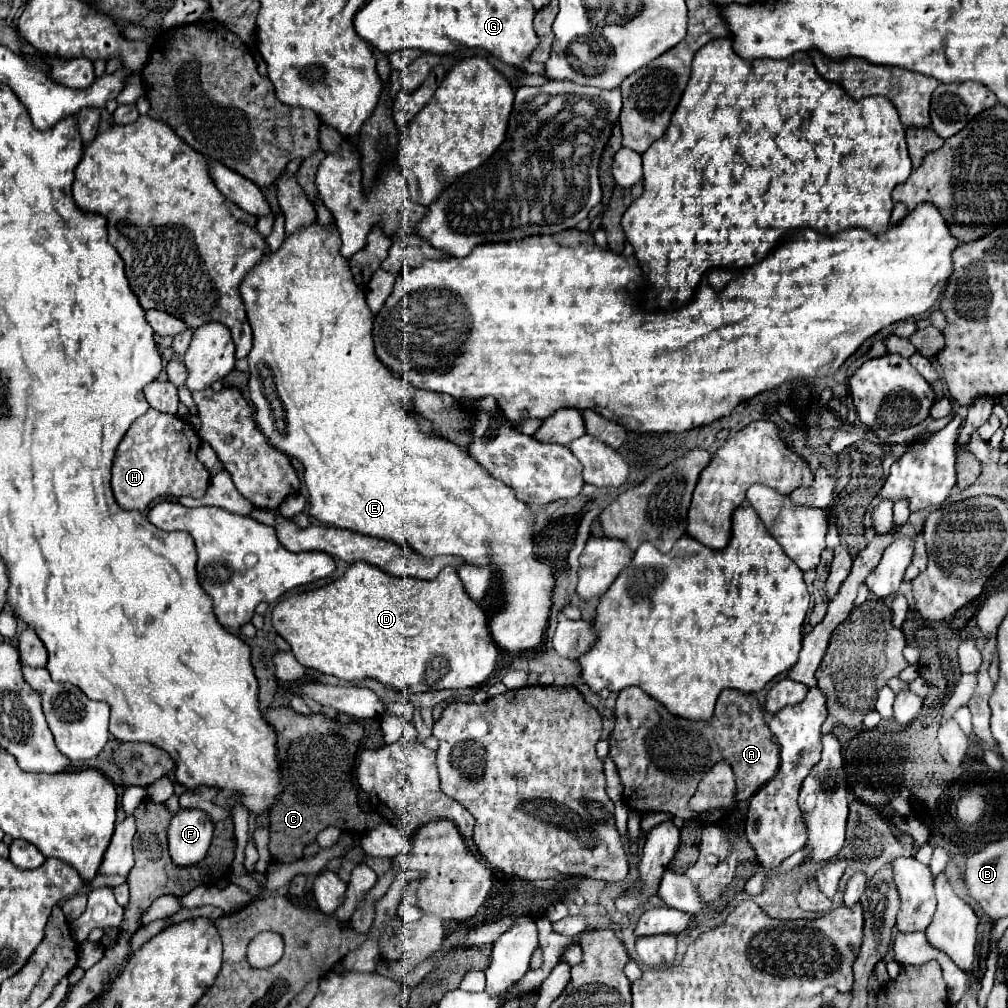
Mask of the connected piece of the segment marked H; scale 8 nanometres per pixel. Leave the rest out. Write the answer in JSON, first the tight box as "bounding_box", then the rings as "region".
{"bounding_box":[113,408,211,512],"region":[[[149,408],[137,418],[121,440],[113,464],[113,494],[121,508],[143,512],[159,496],[193,496],[203,498],[211,474],[197,460],[201,438],[195,428],[177,414],[161,414]]]}

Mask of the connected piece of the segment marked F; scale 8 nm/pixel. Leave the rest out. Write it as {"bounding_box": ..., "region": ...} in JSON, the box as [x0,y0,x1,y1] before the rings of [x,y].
{"bounding_box":[169,810,215,866],"region":[[[179,810],[169,824],[169,854],[175,864],[191,866],[205,858],[215,824],[203,810]]]}

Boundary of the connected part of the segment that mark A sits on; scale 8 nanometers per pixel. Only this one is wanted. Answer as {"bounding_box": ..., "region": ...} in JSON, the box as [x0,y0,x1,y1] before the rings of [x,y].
{"bounding_box":[609,686,779,822],"region":[[[631,686],[619,692],[615,720],[609,756],[615,760],[625,786],[623,800],[635,812],[669,812],[681,820],[701,818],[713,822],[729,810],[697,814],[687,806],[705,768],[709,770],[721,758],[727,760],[737,778],[737,800],[751,798],[779,768],[779,746],[769,734],[757,698],[739,690],[721,692],[709,722],[691,722],[673,716],[661,702],[649,698],[641,688]]]}

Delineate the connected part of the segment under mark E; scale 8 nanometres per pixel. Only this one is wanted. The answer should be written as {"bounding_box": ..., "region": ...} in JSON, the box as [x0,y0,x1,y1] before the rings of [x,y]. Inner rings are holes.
{"bounding_box":[241,224,555,652],"region":[[[319,224],[303,228],[297,234],[285,238],[283,246],[277,252],[265,254],[263,260],[253,268],[253,272],[241,284],[241,298],[247,306],[247,318],[249,318],[249,324],[253,328],[253,348],[247,356],[247,360],[249,360],[249,374],[251,374],[249,396],[251,396],[253,408],[255,408],[255,422],[259,424],[261,432],[269,438],[269,442],[277,450],[297,458],[303,464],[303,468],[305,468],[303,482],[305,482],[307,492],[309,492],[311,516],[315,516],[323,524],[333,524],[337,528],[347,528],[347,530],[377,536],[377,538],[389,538],[389,540],[399,542],[401,546],[417,550],[425,556],[453,554],[453,556],[461,556],[467,564],[493,568],[495,572],[499,572],[502,593],[501,612],[497,612],[489,622],[489,630],[491,630],[493,640],[509,652],[521,652],[521,648],[539,646],[539,642],[543,640],[545,630],[549,626],[549,618],[551,618],[551,606],[553,606],[551,598],[553,598],[555,580],[551,576],[551,568],[547,568],[547,564],[539,562],[535,556],[535,550],[531,544],[531,540],[533,540],[533,514],[531,514],[529,506],[525,506],[521,500],[515,498],[515,494],[509,486],[491,478],[463,448],[459,448],[457,444],[453,444],[447,438],[425,436],[419,430],[417,422],[409,416],[409,410],[405,408],[405,404],[413,396],[413,386],[407,384],[405,380],[399,380],[397,376],[393,376],[381,364],[381,360],[375,356],[373,338],[371,338],[371,310],[365,302],[365,294],[357,288],[357,284],[353,280],[349,262],[339,254],[339,246],[341,244],[339,244],[337,230],[329,232]]]}

